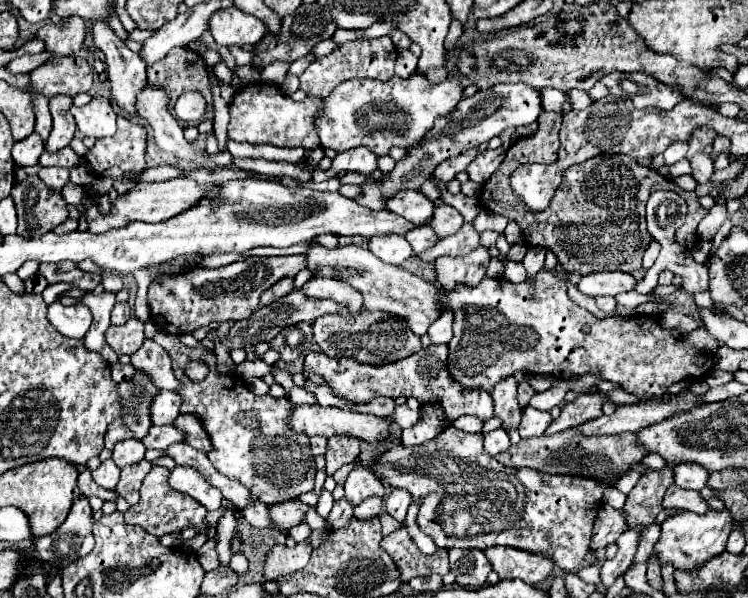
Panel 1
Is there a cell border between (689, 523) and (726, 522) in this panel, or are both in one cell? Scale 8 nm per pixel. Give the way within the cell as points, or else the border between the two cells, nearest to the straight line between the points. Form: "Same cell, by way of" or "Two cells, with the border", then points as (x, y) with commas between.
Same cell, by way of (708, 524)

